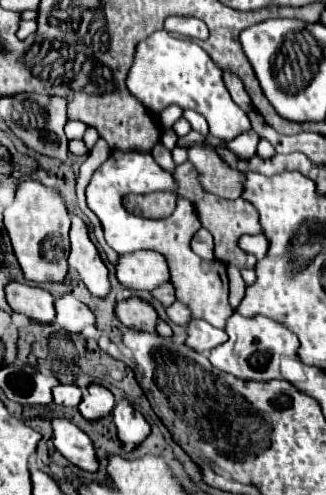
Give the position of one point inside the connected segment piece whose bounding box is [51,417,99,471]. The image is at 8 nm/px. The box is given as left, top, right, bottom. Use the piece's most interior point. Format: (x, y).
(70, 441)

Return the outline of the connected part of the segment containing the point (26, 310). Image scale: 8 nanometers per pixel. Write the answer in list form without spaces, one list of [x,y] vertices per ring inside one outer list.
[[[9,281],[5,285],[5,295],[13,311],[23,313],[41,323],[53,323],[55,307],[53,307],[53,297],[49,291],[41,287],[31,287],[17,281]]]

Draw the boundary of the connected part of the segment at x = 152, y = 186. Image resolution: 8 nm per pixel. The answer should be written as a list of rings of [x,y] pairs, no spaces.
[[[115,151],[109,155],[109,159],[93,173],[91,183],[87,187],[87,205],[89,209],[99,217],[103,229],[105,229],[105,239],[107,243],[119,253],[133,253],[137,249],[155,249],[167,257],[169,271],[171,271],[171,283],[175,285],[177,301],[185,303],[193,319],[205,319],[215,327],[225,327],[227,317],[231,317],[233,309],[227,301],[229,297],[229,285],[227,285],[227,267],[213,259],[201,259],[199,255],[193,253],[191,249],[191,237],[201,229],[201,223],[197,219],[195,207],[191,205],[189,199],[179,197],[177,199],[177,209],[173,215],[165,219],[141,219],[131,215],[129,211],[123,209],[121,199],[123,195],[137,193],[153,193],[153,191],[177,191],[177,181],[171,173],[161,169],[157,161],[153,159],[151,153],[139,153],[139,151]]]

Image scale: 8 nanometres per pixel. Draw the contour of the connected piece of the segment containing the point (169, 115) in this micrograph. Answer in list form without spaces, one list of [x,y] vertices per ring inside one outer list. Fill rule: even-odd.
[[[171,105],[171,107],[167,107],[167,109],[163,109],[161,111],[161,127],[163,129],[167,129],[167,127],[173,127],[173,123],[177,121],[177,119],[181,119],[181,115],[183,115],[183,109],[179,107],[179,105]]]

